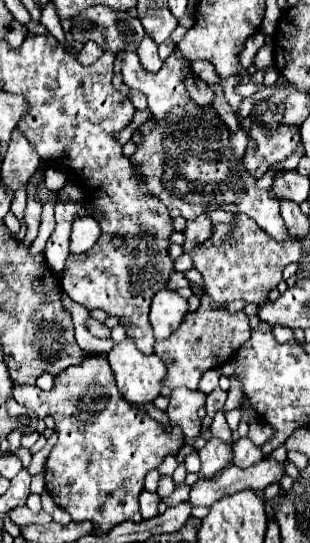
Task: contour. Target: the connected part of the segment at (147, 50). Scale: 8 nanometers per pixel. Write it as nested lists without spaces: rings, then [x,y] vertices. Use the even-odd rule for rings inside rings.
[[[145,35],[143,41],[139,43],[137,55],[139,55],[143,67],[145,67],[147,71],[151,71],[151,73],[157,73],[157,71],[161,69],[161,65],[163,65],[163,61],[161,61],[159,55],[157,55],[157,45],[155,45],[155,41],[151,41],[151,37],[147,37],[147,35]]]

